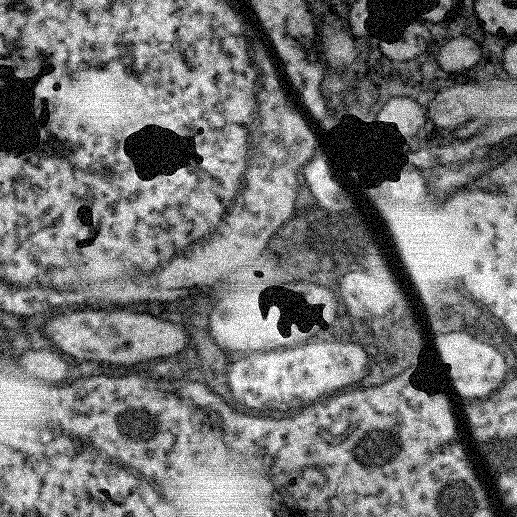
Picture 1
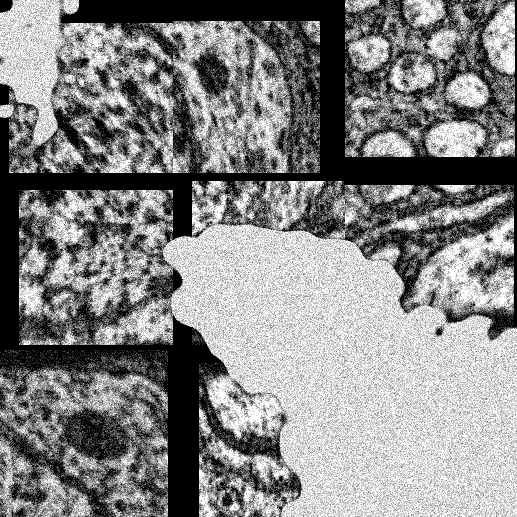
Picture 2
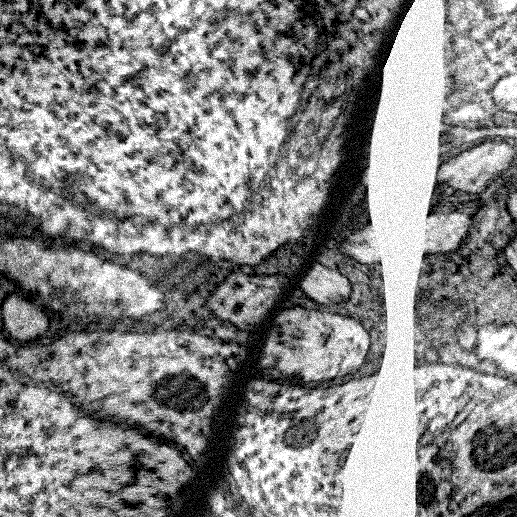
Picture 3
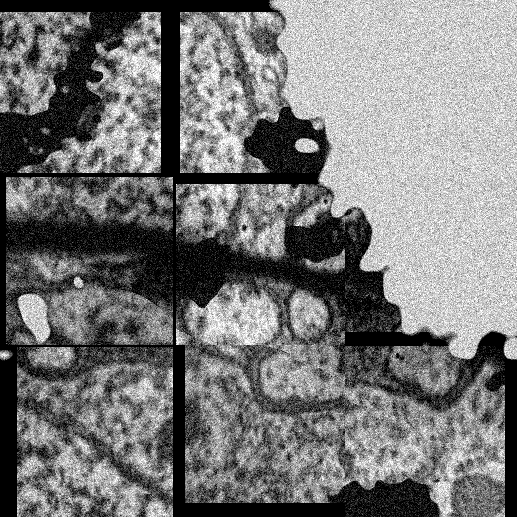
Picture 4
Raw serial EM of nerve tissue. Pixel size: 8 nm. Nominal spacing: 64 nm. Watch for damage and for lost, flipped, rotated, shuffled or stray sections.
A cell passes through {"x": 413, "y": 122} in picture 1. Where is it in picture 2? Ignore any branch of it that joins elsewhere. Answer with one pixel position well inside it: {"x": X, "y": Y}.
{"x": 386, "y": 151}

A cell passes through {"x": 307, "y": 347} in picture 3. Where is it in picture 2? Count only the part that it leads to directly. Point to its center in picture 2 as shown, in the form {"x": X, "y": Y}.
{"x": 277, "y": 411}

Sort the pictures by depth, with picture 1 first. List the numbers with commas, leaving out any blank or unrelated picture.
1, 4, 3, 2

